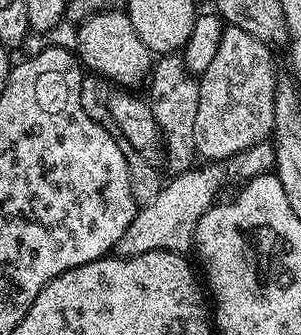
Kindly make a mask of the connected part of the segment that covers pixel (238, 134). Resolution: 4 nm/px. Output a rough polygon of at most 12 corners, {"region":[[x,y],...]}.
{"region":[[227,25],[200,75],[196,151],[225,160],[274,128],[271,47]]}

